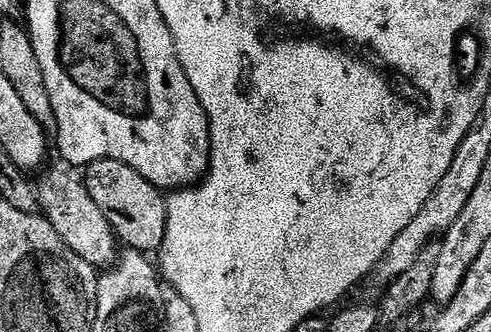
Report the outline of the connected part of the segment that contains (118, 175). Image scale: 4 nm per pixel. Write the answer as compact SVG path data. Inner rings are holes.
M101 159L89 164L84 171L88 193L100 205L100 209L110 216L115 232L123 244L126 243L138 253L157 252L166 240L167 196L159 188L154 187L136 169L132 169L119 159Z

